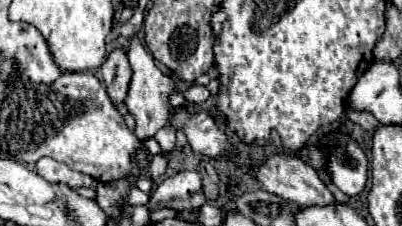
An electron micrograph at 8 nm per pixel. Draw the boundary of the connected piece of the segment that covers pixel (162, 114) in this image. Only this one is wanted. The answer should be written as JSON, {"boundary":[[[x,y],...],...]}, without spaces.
{"boundary":[[[132,35],[128,41],[130,41],[130,45],[128,45],[126,53],[128,53],[130,67],[132,67],[132,81],[130,81],[130,89],[128,89],[128,97],[126,97],[126,107],[128,107],[128,113],[136,119],[134,133],[136,133],[138,141],[144,143],[148,137],[154,137],[166,125],[166,121],[170,117],[168,95],[174,91],[174,81],[168,75],[160,73],[160,69],[154,65],[154,57],[140,43],[138,35]]]}

